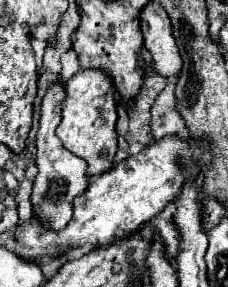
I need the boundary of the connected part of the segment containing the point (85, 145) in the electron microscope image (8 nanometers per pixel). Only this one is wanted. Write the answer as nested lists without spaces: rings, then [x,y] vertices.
[[[86,68],[74,74],[66,82],[66,98],[62,106],[62,122],[58,126],[58,138],[72,154],[88,162],[88,174],[100,174],[114,166],[114,154],[118,150],[116,134],[116,90],[112,78],[104,70]]]

